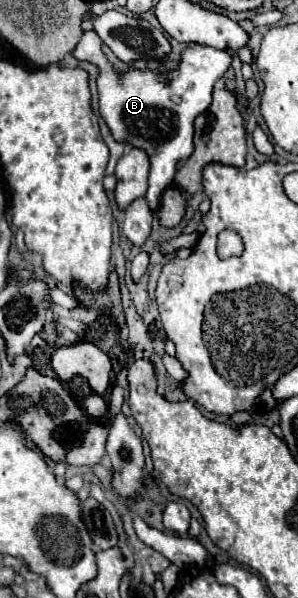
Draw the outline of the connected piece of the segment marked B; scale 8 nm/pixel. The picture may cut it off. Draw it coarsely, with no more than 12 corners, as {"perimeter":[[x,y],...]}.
{"perimeter":[[99,35],[73,55],[97,63],[99,111],[117,141],[151,161],[155,211],[193,121],[233,53],[189,45],[169,75],[119,77]]}

